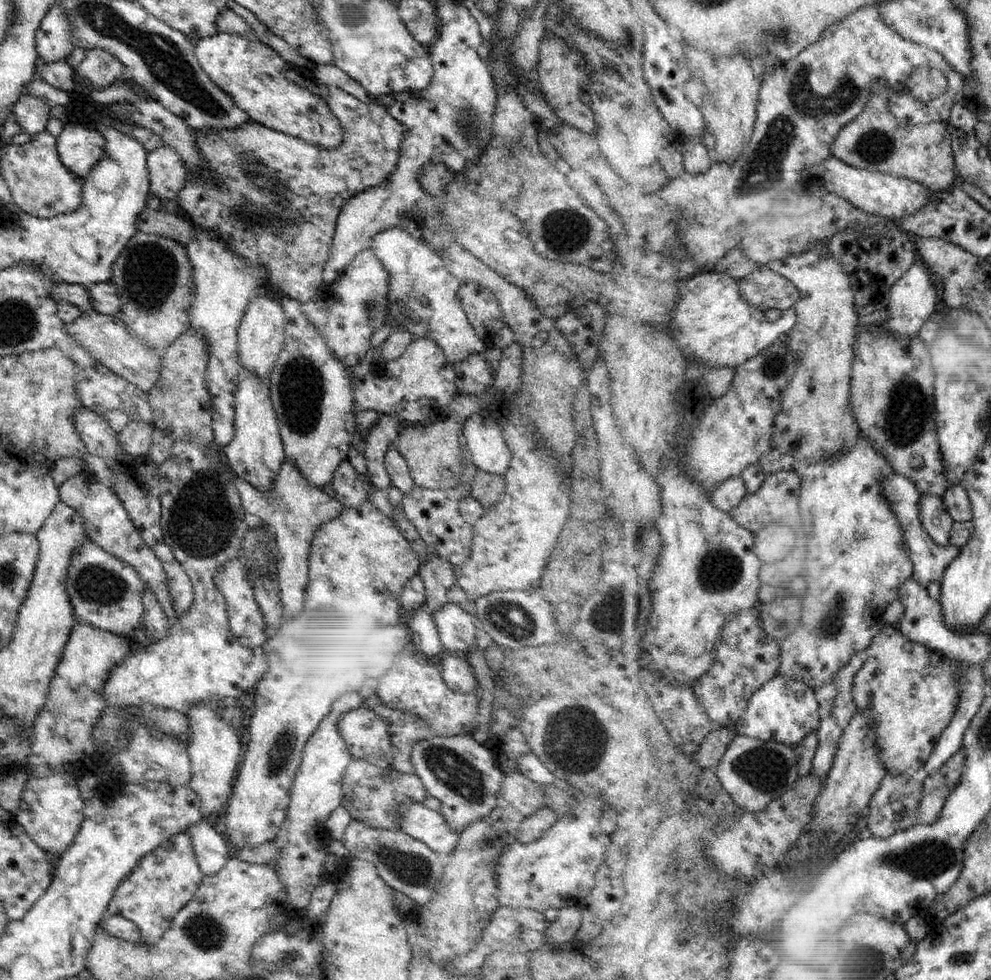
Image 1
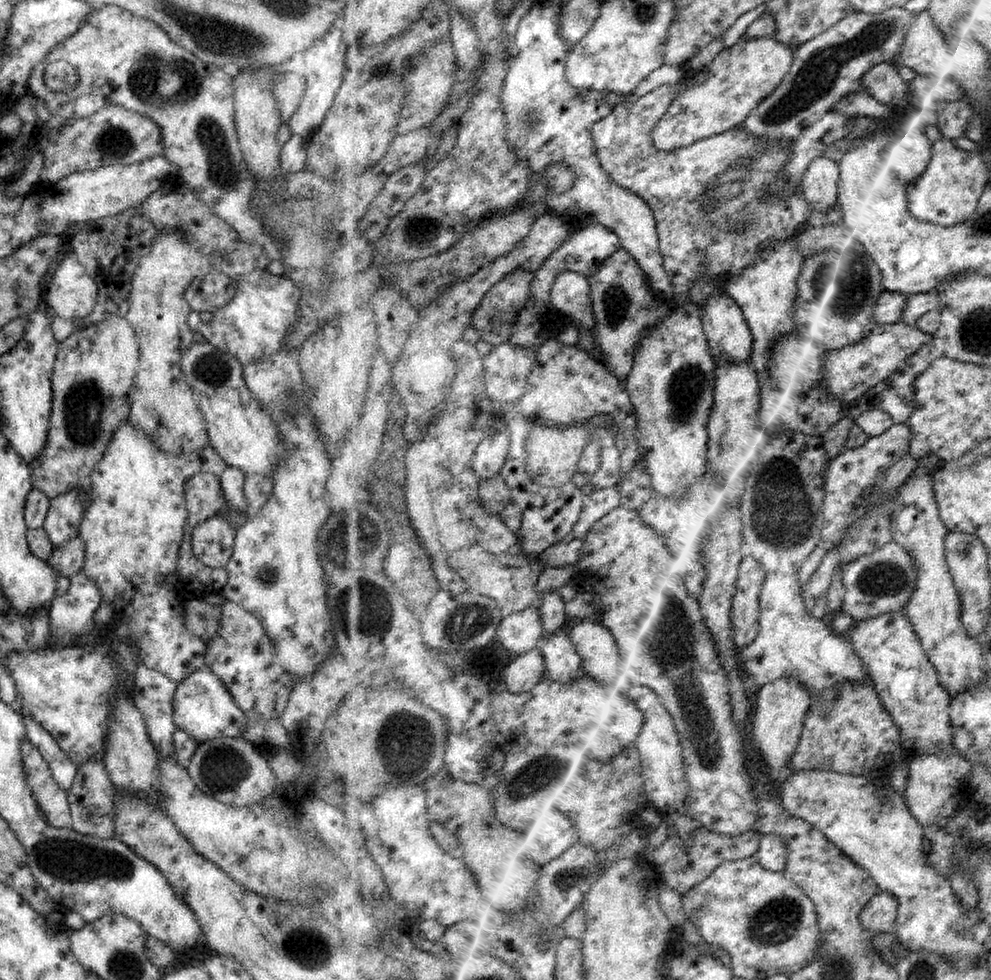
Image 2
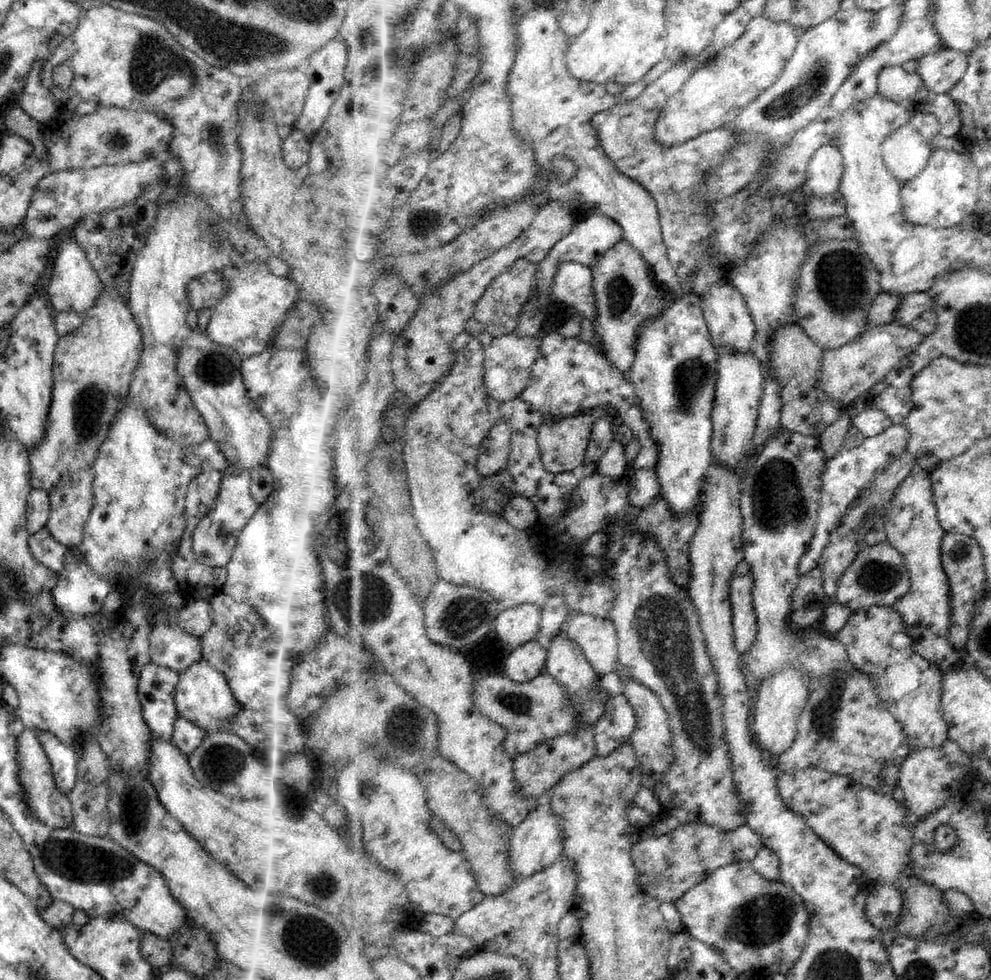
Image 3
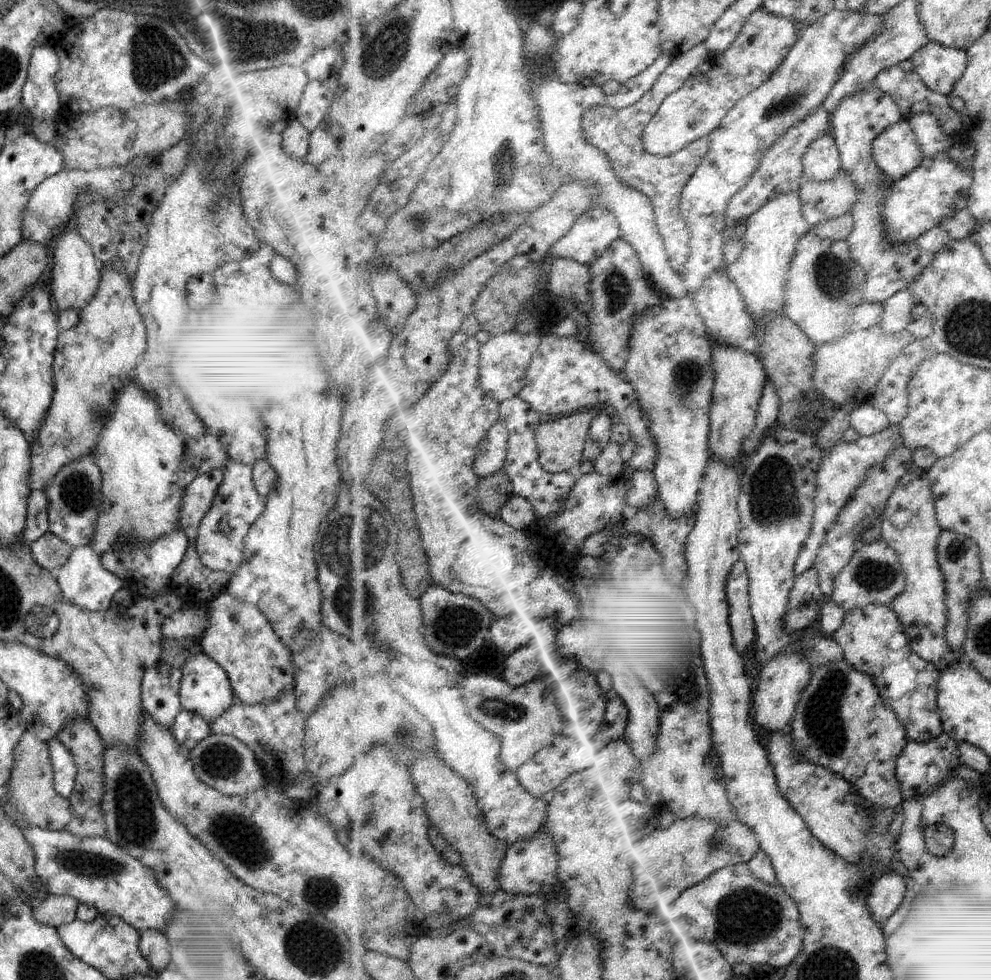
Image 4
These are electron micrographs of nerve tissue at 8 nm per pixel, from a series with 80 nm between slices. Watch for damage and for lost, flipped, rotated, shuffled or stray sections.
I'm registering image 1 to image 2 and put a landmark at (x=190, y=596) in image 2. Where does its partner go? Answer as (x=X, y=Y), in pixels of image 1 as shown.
(x=800, y=593)

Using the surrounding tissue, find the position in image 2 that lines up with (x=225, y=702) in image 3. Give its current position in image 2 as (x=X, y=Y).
(x=224, y=703)

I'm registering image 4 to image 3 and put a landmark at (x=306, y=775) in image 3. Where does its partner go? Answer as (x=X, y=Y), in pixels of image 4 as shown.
(x=307, y=783)

